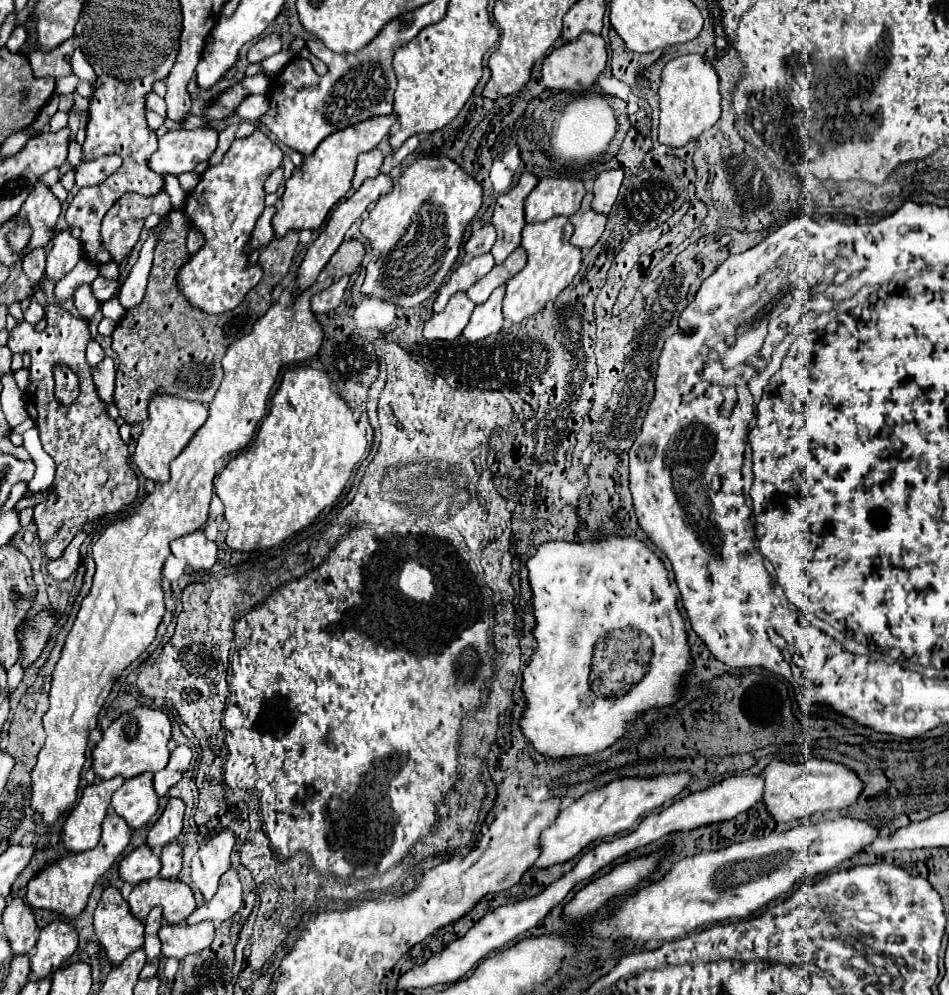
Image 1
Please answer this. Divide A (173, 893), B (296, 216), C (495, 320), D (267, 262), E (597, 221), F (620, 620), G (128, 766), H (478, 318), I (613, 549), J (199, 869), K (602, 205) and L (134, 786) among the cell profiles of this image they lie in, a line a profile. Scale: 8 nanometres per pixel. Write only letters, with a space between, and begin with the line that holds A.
A
B
C H
D
E
F I
G
J
K
L

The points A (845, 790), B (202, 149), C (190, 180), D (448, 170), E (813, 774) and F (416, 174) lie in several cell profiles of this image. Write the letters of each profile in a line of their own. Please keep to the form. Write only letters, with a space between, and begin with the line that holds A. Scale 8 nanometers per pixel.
A E
B
C
D F

